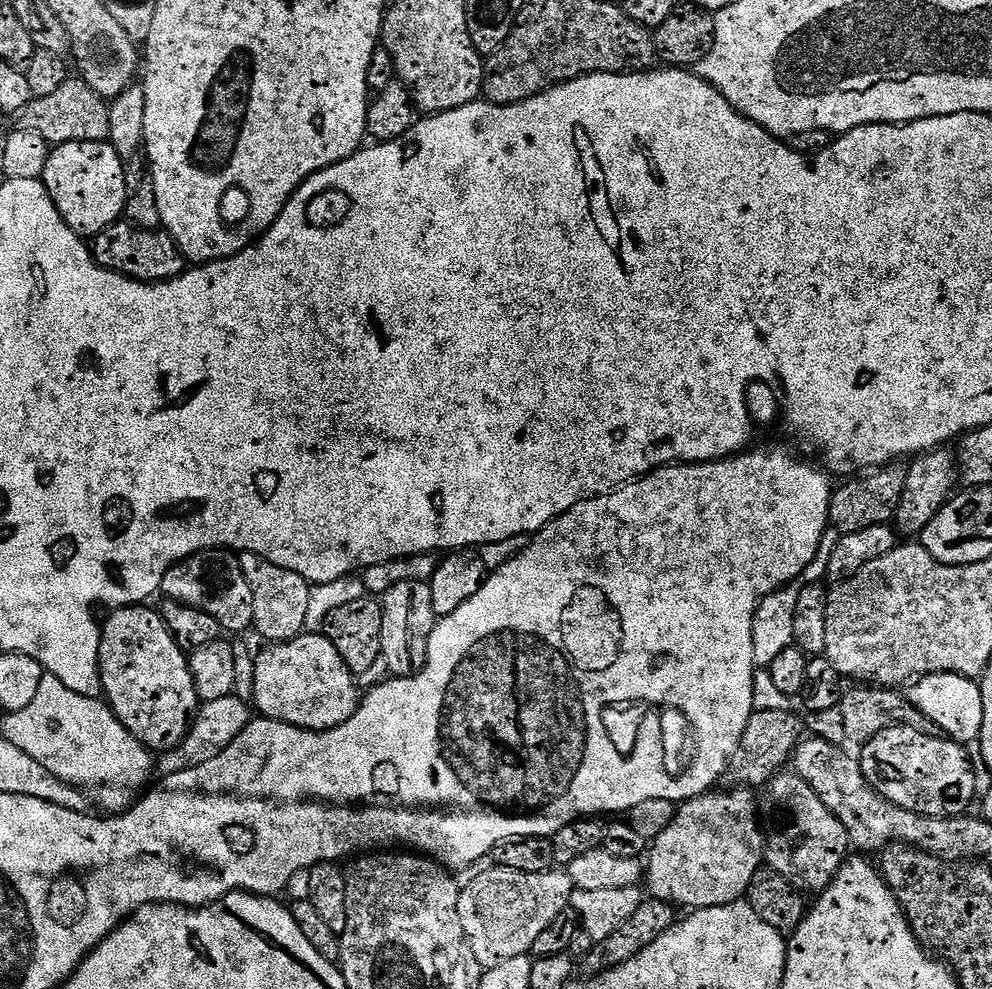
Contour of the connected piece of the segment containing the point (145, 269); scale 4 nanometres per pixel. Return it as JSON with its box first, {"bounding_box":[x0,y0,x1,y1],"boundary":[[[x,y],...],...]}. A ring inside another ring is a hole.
{"bounding_box":[90,222,186,284],"boundary":[[[117,222],[99,232],[91,241],[90,251],[106,270],[141,280],[143,284],[172,280],[186,271],[185,258],[172,236],[163,230],[141,228],[131,222]]]}

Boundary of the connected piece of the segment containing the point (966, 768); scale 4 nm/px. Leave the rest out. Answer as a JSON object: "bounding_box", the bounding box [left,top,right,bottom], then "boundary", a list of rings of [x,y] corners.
{"bounding_box":[859,727,976,818],"boundary":[[[898,727],[884,730],[873,740],[863,745],[859,753],[860,769],[870,782],[872,789],[894,806],[902,806],[920,816],[942,816],[959,818],[969,811],[972,799],[976,796],[976,772],[972,769],[972,760],[968,757],[969,749],[955,740],[949,740],[943,735],[930,738],[926,734],[918,734],[913,728]]]}

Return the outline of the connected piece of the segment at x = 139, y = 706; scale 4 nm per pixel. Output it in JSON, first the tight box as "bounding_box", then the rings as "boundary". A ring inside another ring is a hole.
{"bounding_box":[100,606,202,754],"boundary":[[[152,606],[117,608],[111,613],[113,616],[108,621],[103,621],[100,629],[100,687],[102,689],[103,699],[106,701],[108,707],[116,715],[116,719],[121,720],[130,730],[130,734],[134,734],[134,738],[153,753],[163,754],[177,748],[188,737],[188,723],[196,719],[196,713],[199,712],[202,701],[196,689],[196,682],[192,677],[192,666],[189,657],[180,649],[178,642],[174,642],[174,638],[170,634],[168,627],[164,624],[164,619],[160,616],[159,611],[155,607],[148,607]]]}

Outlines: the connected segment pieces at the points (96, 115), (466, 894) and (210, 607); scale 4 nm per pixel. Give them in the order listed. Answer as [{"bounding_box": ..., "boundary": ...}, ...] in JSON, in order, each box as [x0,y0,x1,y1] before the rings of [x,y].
[{"bounding_box":[23,78,111,146],"boundary":[[[70,78],[54,94],[46,94],[33,99],[24,109],[23,119],[28,119],[27,127],[37,132],[49,146],[66,142],[107,141],[111,137],[109,101],[85,84],[83,79]]]},{"bounding_box":[458,867,574,970],"boundary":[[[491,867],[478,873],[468,885],[465,883],[458,898],[458,918],[462,918],[462,930],[466,934],[470,950],[474,950],[474,958],[484,970],[502,966],[502,962],[507,962],[510,958],[529,955],[534,942],[538,942],[538,936],[558,917],[569,911],[574,891],[572,880],[564,870],[553,870],[546,874],[522,874],[518,870]]]},{"bounding_box":[160,550,256,634],"boundary":[[[231,550],[199,552],[178,561],[162,578],[160,592],[167,599],[210,614],[225,633],[244,634],[248,627],[256,624],[254,590],[250,590],[241,557]]]}]

